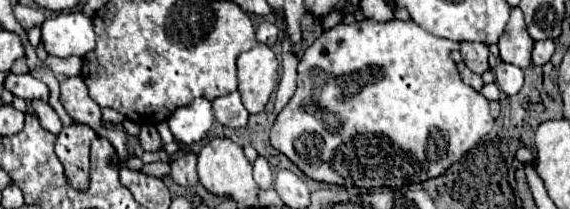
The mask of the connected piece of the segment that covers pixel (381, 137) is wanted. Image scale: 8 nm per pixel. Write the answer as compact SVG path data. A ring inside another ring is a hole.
M356 21L352 25L346 23L338 23L336 27L324 31L306 51L304 57L298 59L290 53L290 39L288 33L284 31L284 39L282 39L282 79L276 91L276 103L274 103L274 113L280 113L270 129L270 143L276 151L284 153L294 165L300 167L300 171L320 183L330 183L330 185L346 185L346 187L404 187L408 183L422 183L428 181L432 177L440 177L450 165L458 163L494 125L494 117L490 115L488 109L488 99L484 95L480 95L478 91L474 91L472 87L464 85L456 63L450 59L450 51L456 49L458 43L442 39L442 37L434 37L428 31L424 31L422 27L418 27L414 21L404 23L404 21L388 21L388 23L378 23L378 21ZM362 73L382 73L378 79L374 79L372 83L366 83L362 87Z

